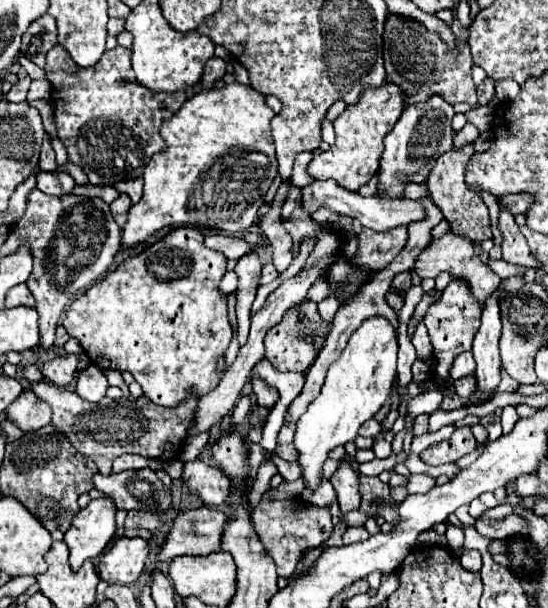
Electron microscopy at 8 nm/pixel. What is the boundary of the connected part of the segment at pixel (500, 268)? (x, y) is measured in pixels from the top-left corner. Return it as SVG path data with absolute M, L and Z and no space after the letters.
M490 259L488 265L492 271L500 277L501 280L511 276L522 276L522 273L524 273L526 269L524 266L510 264L504 261L504 259Z

